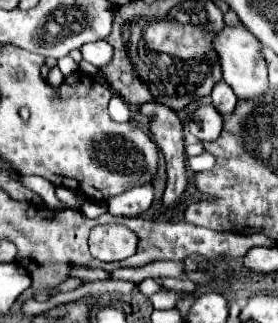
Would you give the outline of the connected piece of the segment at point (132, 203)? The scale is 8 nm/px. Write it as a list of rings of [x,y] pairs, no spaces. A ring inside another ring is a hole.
[[[143,183],[139,187],[133,187],[131,191],[125,191],[121,195],[105,199],[105,205],[111,215],[139,215],[141,211],[149,209],[155,195],[153,183]]]

